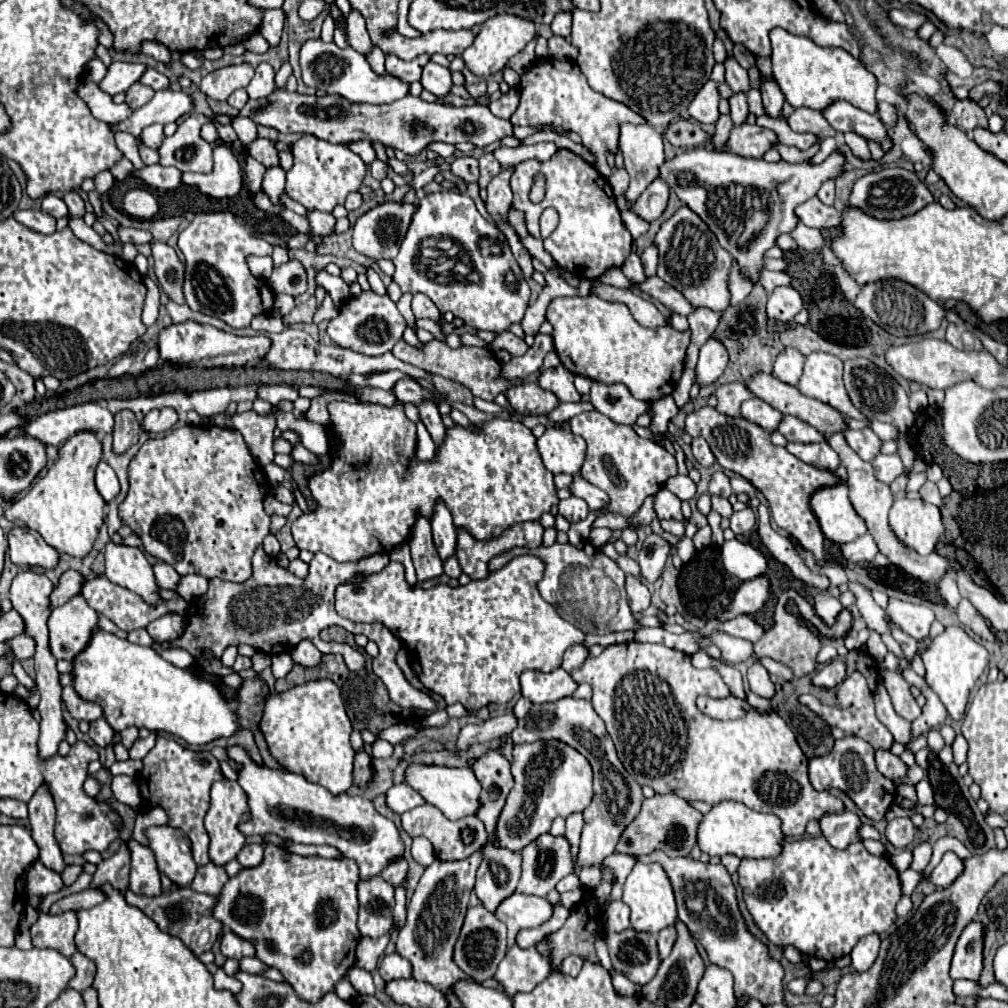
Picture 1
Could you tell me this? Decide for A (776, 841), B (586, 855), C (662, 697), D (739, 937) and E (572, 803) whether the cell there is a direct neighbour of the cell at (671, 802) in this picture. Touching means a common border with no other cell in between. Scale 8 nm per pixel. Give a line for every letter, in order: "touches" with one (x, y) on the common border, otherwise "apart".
A: touches (697, 829)
B: touches (627, 825)
C: touches (675, 793)
D: touches (665, 854)
E: apart

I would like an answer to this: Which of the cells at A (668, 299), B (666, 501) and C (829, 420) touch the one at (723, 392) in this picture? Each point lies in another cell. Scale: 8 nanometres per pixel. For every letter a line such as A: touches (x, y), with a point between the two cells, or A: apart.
A: apart
B: apart
C: touches (748, 388)

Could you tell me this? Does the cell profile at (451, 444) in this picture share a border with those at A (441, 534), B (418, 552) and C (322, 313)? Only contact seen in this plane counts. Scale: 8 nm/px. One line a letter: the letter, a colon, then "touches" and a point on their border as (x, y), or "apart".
A: touches (445, 507)
B: touches (415, 522)
C: apart

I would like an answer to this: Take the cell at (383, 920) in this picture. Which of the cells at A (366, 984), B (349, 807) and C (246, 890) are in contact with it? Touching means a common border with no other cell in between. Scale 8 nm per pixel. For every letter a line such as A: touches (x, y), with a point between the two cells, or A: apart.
A: apart
B: touches (369, 876)
C: touches (358, 909)

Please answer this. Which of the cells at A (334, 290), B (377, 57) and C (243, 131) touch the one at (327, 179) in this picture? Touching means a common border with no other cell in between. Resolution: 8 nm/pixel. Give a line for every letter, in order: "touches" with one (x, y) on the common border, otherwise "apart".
A: apart
B: apart
C: apart

